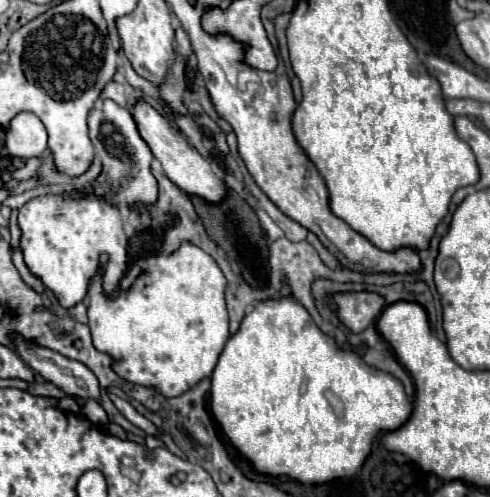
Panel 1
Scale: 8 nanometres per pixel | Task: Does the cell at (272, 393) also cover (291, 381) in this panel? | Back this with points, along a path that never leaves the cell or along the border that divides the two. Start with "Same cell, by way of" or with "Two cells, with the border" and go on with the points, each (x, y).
Same cell, by way of (277, 380)

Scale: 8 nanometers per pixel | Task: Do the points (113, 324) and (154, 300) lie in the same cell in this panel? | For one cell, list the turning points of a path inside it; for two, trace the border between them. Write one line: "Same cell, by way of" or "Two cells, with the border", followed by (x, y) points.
Same cell, by way of (147, 304)

